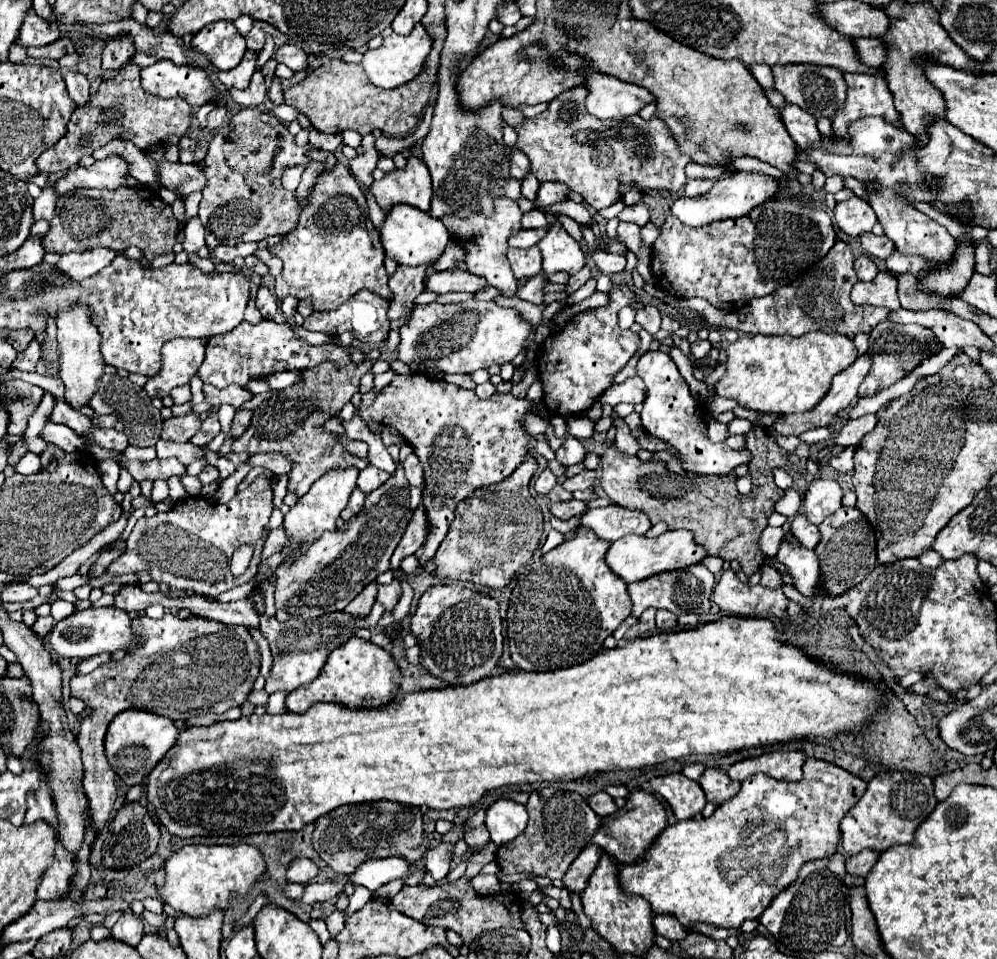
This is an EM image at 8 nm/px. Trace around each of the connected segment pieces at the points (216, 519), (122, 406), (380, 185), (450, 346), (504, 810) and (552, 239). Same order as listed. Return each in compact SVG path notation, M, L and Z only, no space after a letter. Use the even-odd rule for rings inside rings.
M260 475L252 481L252 485L244 491L238 491L234 499L228 503L212 503L206 497L189 496L188 498L175 503L172 509L167 512L158 513L153 517L144 516L137 521L137 524L130 533L130 541L126 545L126 551L108 567L108 573L112 575L124 575L124 573L138 573L138 571L148 571L152 581L156 583L166 583L172 589L178 591L192 591L198 595L206 597L218 597L224 591L230 591L238 585L248 583L250 579L256 577L258 565L262 561L262 547L264 547L264 537L268 537L268 521L272 513L272 477L270 475ZM242 545L256 545L256 553L252 557L250 567L246 569L244 575L234 577L230 573L230 559L232 553L242 547Z
M120 375L100 377L98 389L96 389L94 397L90 399L90 407L98 415L112 413L122 423L128 423L128 439L130 439L130 445L134 445L134 447L154 447L156 441L160 439L160 431L162 431L162 423L164 423L160 417L160 409L156 409L152 405L150 397L144 393L144 389L136 387L126 377L120 377Z
M408 157L404 169L394 169L392 173L384 175L382 181L374 181L372 193L384 211L390 211L398 203L408 203L420 211L428 211L432 199L428 167L422 159Z
M466 301L452 305L416 305L410 321L400 329L400 355L398 359L404 363L416 363L422 367L438 367L444 373L474 373L476 369L488 369L490 365L504 365L512 361L520 351L528 347L528 335L532 333L532 325L516 311L508 307L498 307L494 301Z
M500 799L486 809L486 827L490 831L492 843L496 845L504 845L516 839L526 829L526 823L526 807L516 801Z
M562 225L548 227L546 237L538 241L538 249L542 253L544 273L576 273L586 265L580 245L564 231Z

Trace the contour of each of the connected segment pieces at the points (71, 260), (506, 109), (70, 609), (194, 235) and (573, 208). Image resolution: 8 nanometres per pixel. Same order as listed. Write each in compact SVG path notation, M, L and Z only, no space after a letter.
M106 247L94 249L94 251L84 251L84 253L66 253L62 259L56 263L56 267L66 273L74 281L82 281L86 277L92 277L94 273L102 271L106 265L112 263L112 259L118 253Z
M504 105L502 107L502 117L504 117L504 121L508 123L508 125L512 125L512 127L516 127L520 121L524 121L524 115L522 113L518 113L514 107L510 107L510 105Z
M54 601L52 607L50 607L50 615L52 615L56 621L60 621L60 619L72 615L72 613L74 613L74 605L72 605L72 603L66 603L66 601Z
M198 217L190 219L184 225L184 235L185 240L182 243L184 251L186 253L196 253L202 247L202 243L204 243L204 227L202 227L202 223L200 223Z
M560 201L560 203L552 205L548 211L550 211L550 213L562 213L562 215L568 215L568 217L572 217L576 223L586 225L586 227L592 227L592 225L594 225L592 215L588 213L588 209L586 209L582 203L574 203L574 201Z

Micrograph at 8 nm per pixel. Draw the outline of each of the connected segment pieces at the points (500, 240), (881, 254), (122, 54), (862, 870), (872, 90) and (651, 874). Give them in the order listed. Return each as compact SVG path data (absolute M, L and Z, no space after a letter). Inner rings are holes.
M507 197L495 199L494 205L496 205L496 209L494 209L492 217L484 217L484 213L474 213L472 217L466 217L466 219L440 217L440 221L446 225L450 237L456 239L464 247L464 251L466 251L466 257L464 257L466 267L474 275L484 277L488 281L488 285L498 287L506 297L514 297L516 289L518 289L518 281L516 281L516 277L514 277L504 253L508 249L508 237L522 229L522 225L520 225L522 211L518 209L516 201Z
M864 233L860 237L860 245L864 247L864 251L876 259L888 259L894 251L894 245L892 241L886 237L886 235L874 235L874 233Z
M112 39L112 41L104 47L104 53L102 53L102 69L104 69L104 71L120 69L132 55L134 55L134 45L132 45L132 41Z
M866 849L864 853L860 853L856 857L848 857L846 859L846 871L864 877L874 867L874 863L878 861L878 855L880 853L870 853L870 849Z
M844 73L844 81L848 85L848 93L840 113L832 119L834 135L844 137L846 125L866 115L882 115L892 123L900 119L884 79L876 79L876 75L868 73Z
M806 759L802 771L804 777L796 783L774 781L768 775L748 777L742 781L738 795L732 797L732 801L720 805L710 817L696 817L668 825L654 839L642 859L630 865L618 863L618 881L622 891L644 897L656 915L672 915L686 929L694 923L740 927L746 919L758 919L760 913L764 913L764 909L772 903L776 893L782 893L788 885L792 885L792 881L796 881L804 863L836 853L840 839L840 819L866 791L866 783L860 777L820 759ZM772 829L784 829L784 845L790 849L790 855L782 857L780 861L764 861L764 857L760 857L760 845L764 845L764 837L772 837ZM772 867L780 867L782 875L766 877Z

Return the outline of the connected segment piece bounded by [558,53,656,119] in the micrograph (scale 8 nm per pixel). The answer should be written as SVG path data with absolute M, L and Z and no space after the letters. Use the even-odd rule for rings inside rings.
M558 53L558 59L560 59L560 63L568 65L570 69L582 71L582 73L588 75L586 89L588 89L590 93L588 93L588 99L586 99L586 101L588 101L588 103L586 103L586 109L588 109L588 113L592 113L592 115L598 117L598 119L618 119L618 117L638 115L640 109L644 109L648 103L656 101L654 95L652 95L648 89L638 87L638 85L632 85L632 83L624 83L624 81L616 79L616 77L606 77L606 75L594 71L586 61L582 61L580 57L576 57L576 55L572 55L572 53Z

